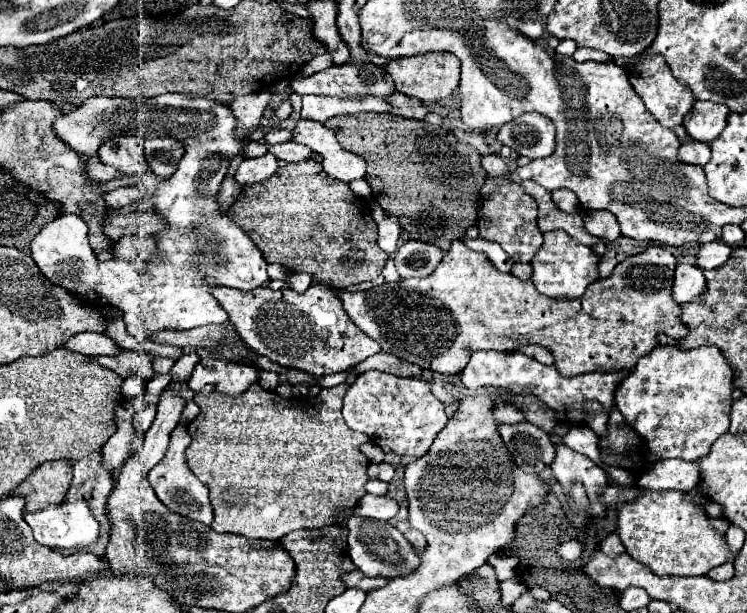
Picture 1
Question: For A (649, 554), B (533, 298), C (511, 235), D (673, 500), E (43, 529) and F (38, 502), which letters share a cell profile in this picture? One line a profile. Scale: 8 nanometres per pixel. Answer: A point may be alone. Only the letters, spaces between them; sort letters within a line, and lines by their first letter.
A D
B
C
E
F

